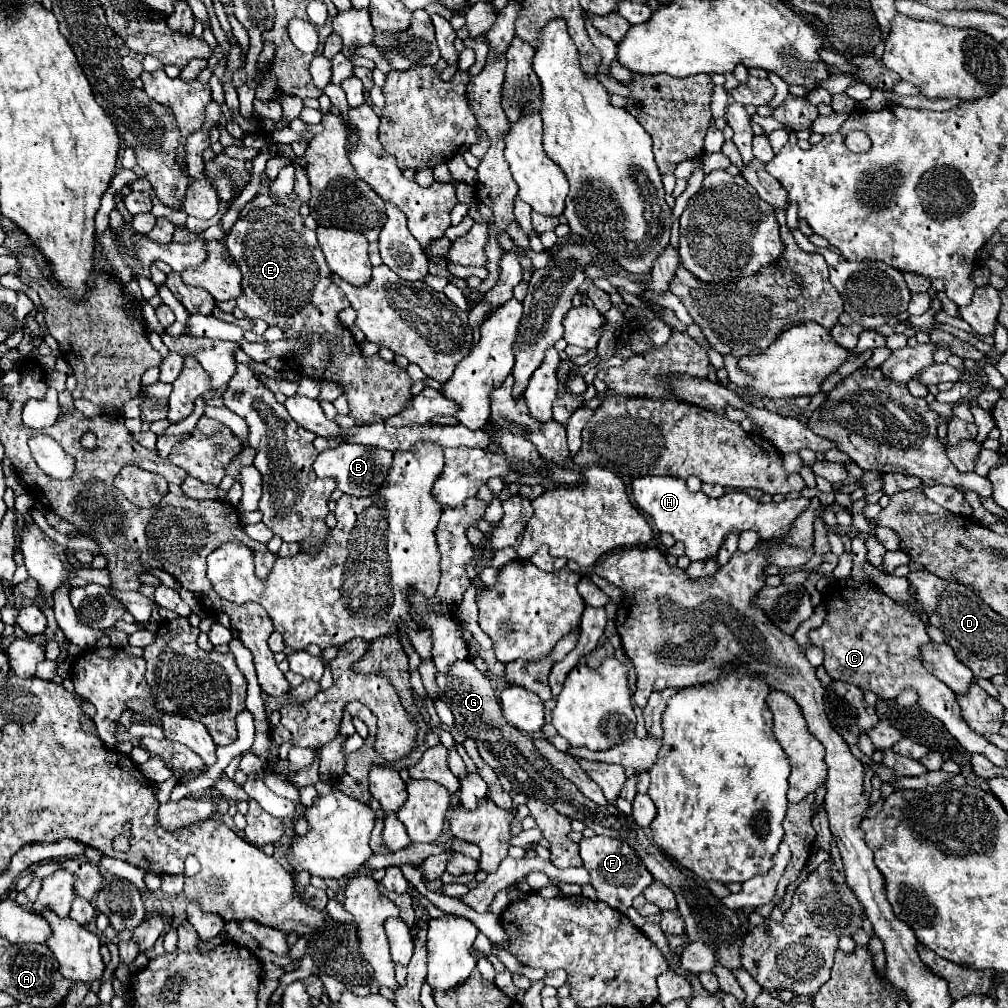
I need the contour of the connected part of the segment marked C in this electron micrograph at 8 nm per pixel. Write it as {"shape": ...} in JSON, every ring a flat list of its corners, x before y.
{"shape":[[852,577,840,581,832,579,826,593,826,617,818,629,808,633,812,645,824,651,824,667,832,679,844,679,848,683,872,689,880,699,896,699,904,689,914,689,918,693,918,705,944,723,948,733,970,753,980,753,988,757,994,765,1006,767,1004,751,992,745,966,725,960,715,960,705,956,695,938,681,920,659,922,645,930,643,926,625,914,615,908,605,894,601,872,583,860,583]]}

